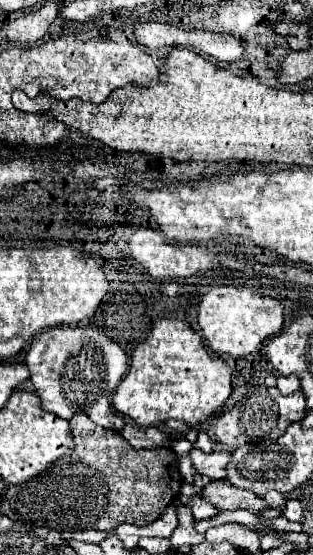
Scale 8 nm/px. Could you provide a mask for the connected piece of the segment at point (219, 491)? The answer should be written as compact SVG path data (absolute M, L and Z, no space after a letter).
M226 480L208 482L204 486L204 490L202 490L202 498L206 502L210 502L220 512L238 510L238 508L246 508L250 512L258 512L258 510L268 508L264 498L258 498L256 494L250 494L248 490L242 490L242 488L234 488Z

